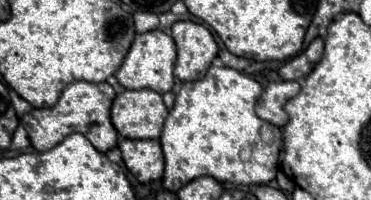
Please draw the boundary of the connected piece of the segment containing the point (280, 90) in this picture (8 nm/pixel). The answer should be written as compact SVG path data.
M278 81L270 83L256 103L256 115L276 127L284 127L288 123L288 115L282 109L286 101L290 101L296 93L300 93L300 85L296 81Z

